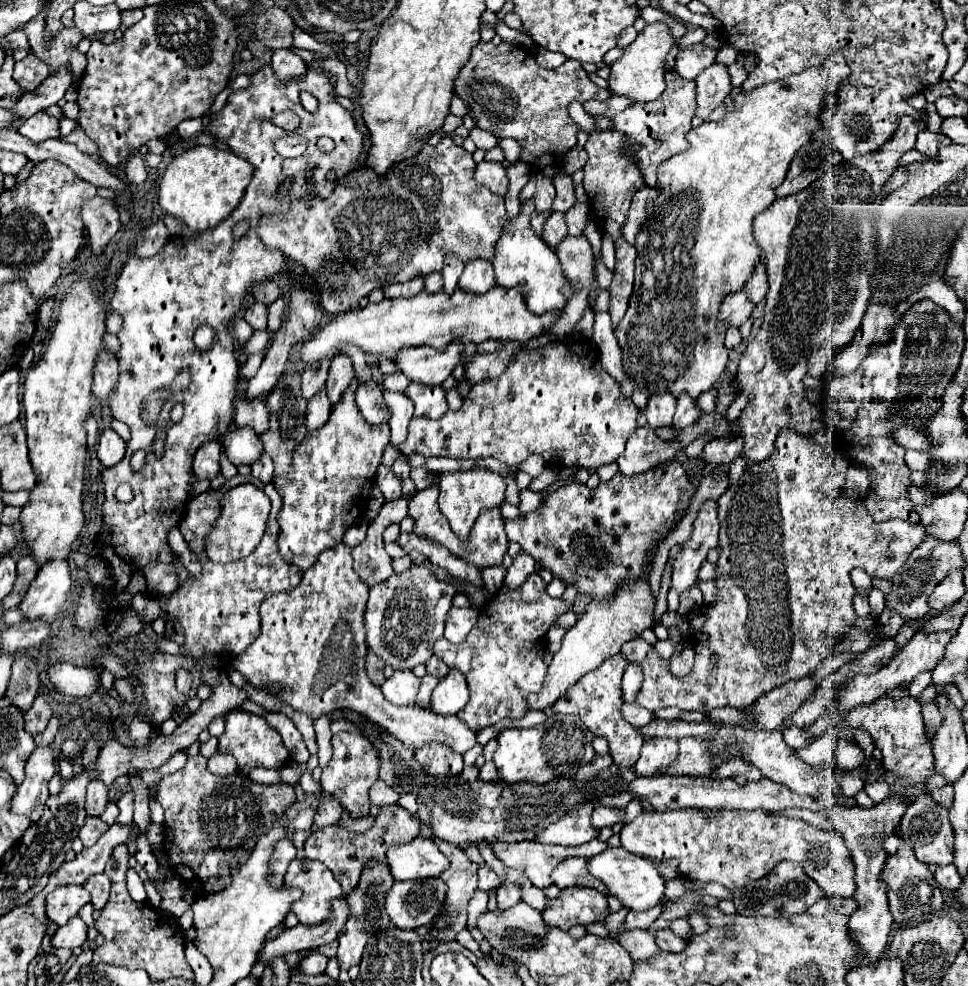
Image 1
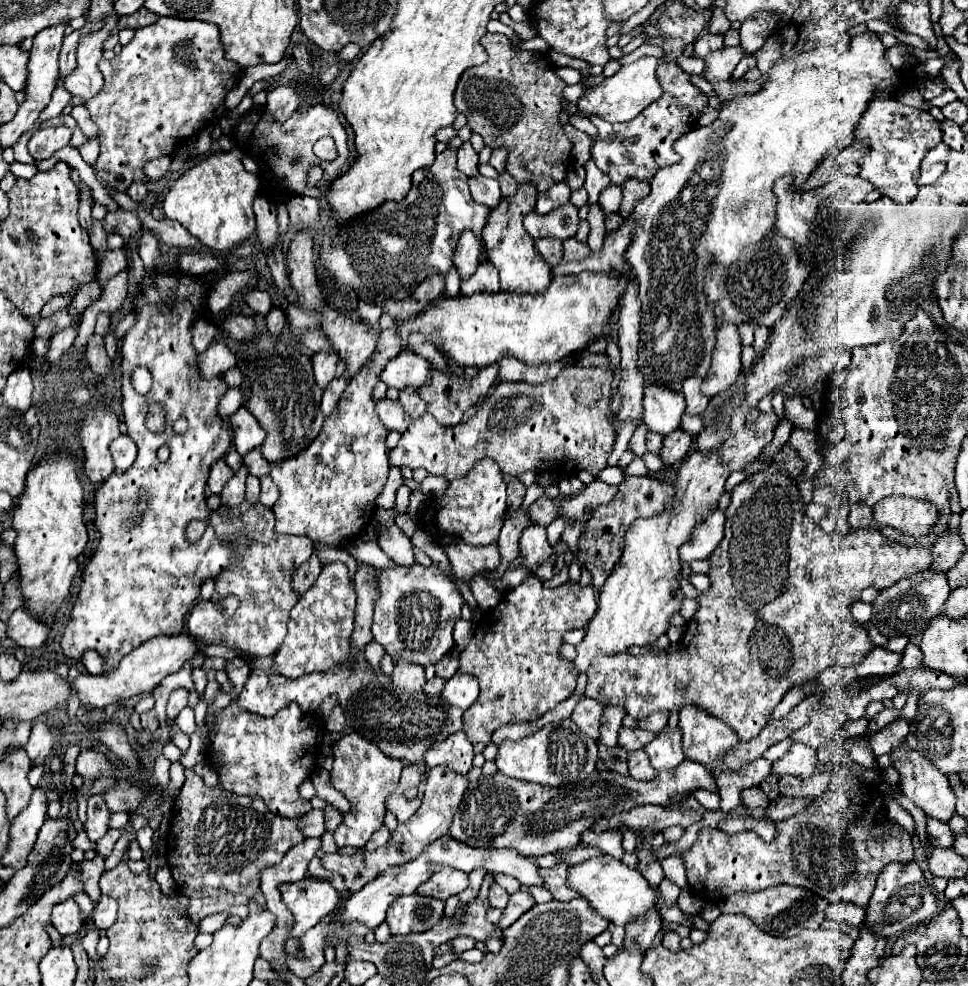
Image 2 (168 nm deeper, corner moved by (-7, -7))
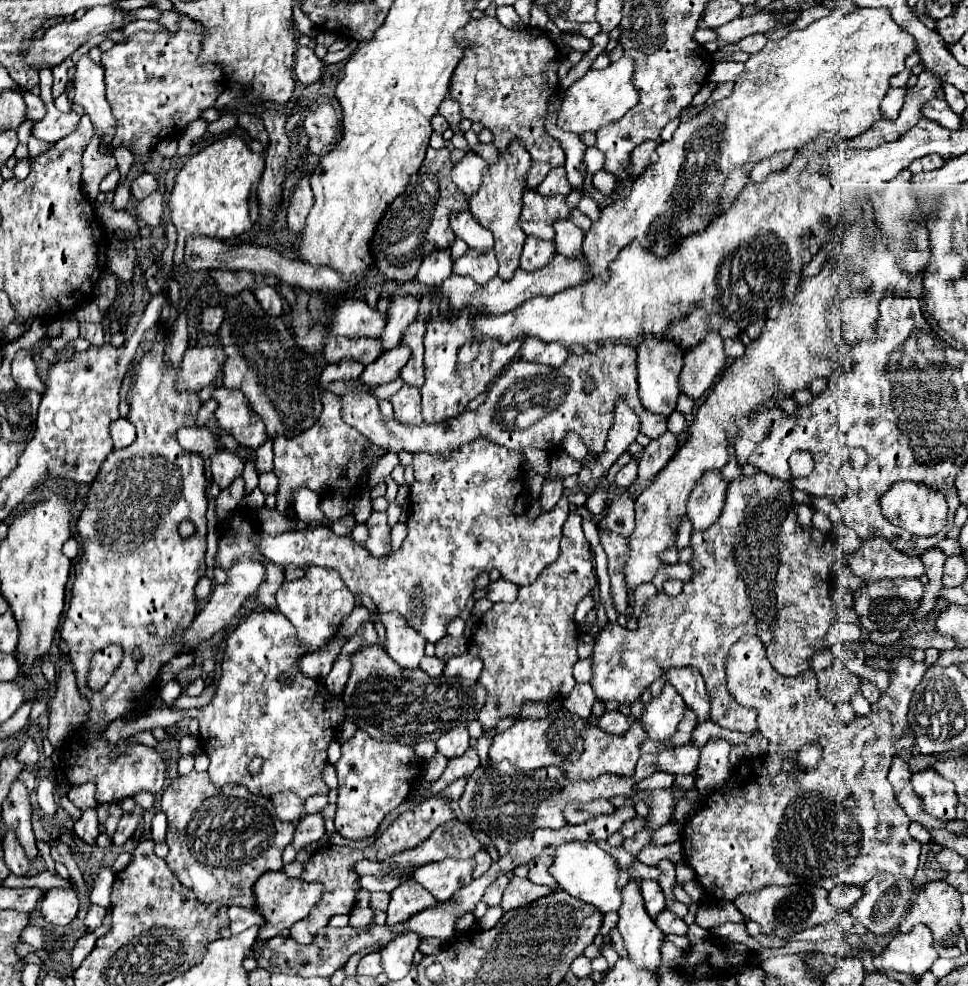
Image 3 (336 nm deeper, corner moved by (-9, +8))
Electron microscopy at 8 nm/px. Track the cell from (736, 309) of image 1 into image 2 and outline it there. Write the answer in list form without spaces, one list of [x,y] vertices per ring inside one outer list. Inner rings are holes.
[[[723,324],[717,330],[717,344],[713,350],[713,362],[707,378],[703,380],[703,392],[715,396],[727,390],[741,372],[741,336],[735,324]]]

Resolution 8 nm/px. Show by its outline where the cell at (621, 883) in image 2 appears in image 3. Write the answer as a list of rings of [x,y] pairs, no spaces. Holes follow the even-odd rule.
[[[569,841],[561,845],[553,857],[549,875],[557,881],[557,885],[565,893],[573,895],[575,899],[581,899],[583,903],[595,905],[601,913],[619,911],[621,907],[621,891],[615,885],[617,861],[611,855],[607,855],[603,849],[599,849],[593,841]]]

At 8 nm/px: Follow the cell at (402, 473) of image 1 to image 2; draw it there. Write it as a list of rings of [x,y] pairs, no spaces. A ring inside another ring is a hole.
[[[401,486],[401,488],[397,490],[397,504],[395,504],[395,510],[397,510],[397,512],[407,510],[407,506],[409,506],[409,496],[411,496],[411,488]]]

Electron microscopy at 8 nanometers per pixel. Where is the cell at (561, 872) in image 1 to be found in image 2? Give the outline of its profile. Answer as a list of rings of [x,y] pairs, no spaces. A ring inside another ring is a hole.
[[[567,864],[543,868],[539,874],[545,878],[545,888],[553,894],[555,900],[569,902],[571,898],[575,898],[573,888],[567,888]]]

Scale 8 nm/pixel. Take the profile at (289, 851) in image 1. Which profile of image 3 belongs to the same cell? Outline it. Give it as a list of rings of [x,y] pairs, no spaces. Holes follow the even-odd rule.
[[[313,813],[303,817],[297,825],[295,825],[295,837],[293,837],[293,847],[297,851],[301,851],[303,847],[307,847],[313,841],[319,841],[325,835],[325,827],[323,827],[325,819],[321,813]]]

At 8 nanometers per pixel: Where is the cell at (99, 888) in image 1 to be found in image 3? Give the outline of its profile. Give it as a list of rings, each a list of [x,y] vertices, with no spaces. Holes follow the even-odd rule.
[[[93,905],[93,907],[89,909],[87,917],[85,917],[85,927],[87,927],[87,929],[97,929],[97,927],[101,927],[105,915],[107,915],[107,909],[105,909],[105,907],[95,907],[95,905]]]

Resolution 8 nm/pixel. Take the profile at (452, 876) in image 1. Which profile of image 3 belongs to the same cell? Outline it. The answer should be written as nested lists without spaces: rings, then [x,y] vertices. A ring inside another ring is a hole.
[[[481,849],[481,853],[475,855],[475,861],[477,861],[477,867],[475,867],[473,877],[481,877],[481,875],[489,869],[489,865],[491,865],[491,857],[489,857],[489,853],[487,853],[485,849]]]

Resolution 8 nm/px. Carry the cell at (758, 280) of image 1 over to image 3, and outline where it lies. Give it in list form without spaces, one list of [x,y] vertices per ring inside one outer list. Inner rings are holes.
[[[733,337],[733,339],[725,341],[725,355],[727,355],[729,359],[741,357],[741,355],[743,355],[743,349],[745,349],[745,345],[743,345],[737,337]]]

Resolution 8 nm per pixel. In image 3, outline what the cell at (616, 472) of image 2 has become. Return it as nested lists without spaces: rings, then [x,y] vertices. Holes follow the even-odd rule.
[[[665,431],[659,439],[651,441],[645,449],[643,449],[643,457],[639,459],[639,477],[641,479],[653,479],[667,463],[669,459],[675,455],[677,451],[677,435]]]

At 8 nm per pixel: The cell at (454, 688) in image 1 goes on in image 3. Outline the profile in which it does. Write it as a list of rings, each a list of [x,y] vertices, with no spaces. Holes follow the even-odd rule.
[[[463,653],[457,657],[451,657],[445,665],[445,675],[447,677],[463,677],[463,679],[473,679],[477,681],[477,677],[481,675],[481,659],[473,657],[471,653]]]

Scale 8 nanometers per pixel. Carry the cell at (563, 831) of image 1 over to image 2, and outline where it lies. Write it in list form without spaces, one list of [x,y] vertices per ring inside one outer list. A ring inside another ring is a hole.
[[[585,830],[583,836],[581,836],[583,846],[595,846],[603,854],[609,854],[609,856],[615,856],[615,858],[621,858],[621,854],[623,854],[621,840],[623,840],[623,836],[619,836],[617,830],[607,830],[607,832]]]

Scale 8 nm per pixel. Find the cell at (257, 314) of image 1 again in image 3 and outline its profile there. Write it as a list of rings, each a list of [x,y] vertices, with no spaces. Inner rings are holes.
[[[205,307],[199,315],[199,323],[201,323],[201,331],[205,335],[215,335],[221,321],[223,321],[223,309],[221,307]]]

